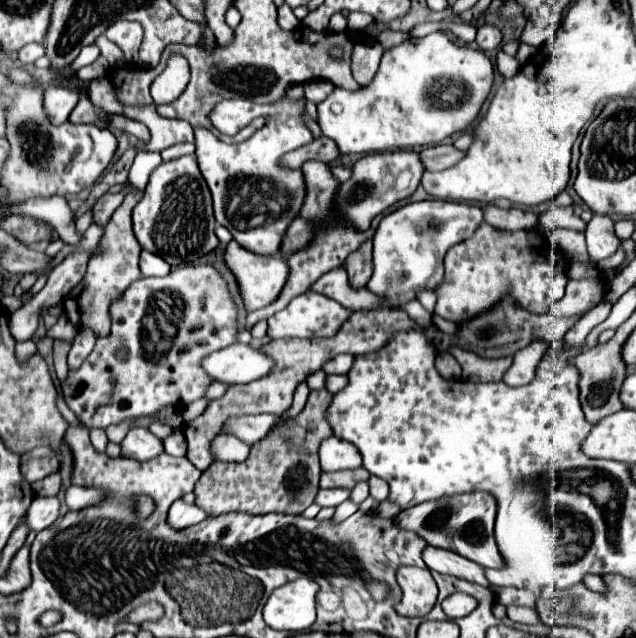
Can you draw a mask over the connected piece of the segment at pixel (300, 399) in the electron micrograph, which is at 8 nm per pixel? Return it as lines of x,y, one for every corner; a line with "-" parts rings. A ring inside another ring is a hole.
301,383
299,387
297,387
297,391
295,391
295,399
293,399
293,405
281,415
281,419
279,421
287,421
287,419
293,419
303,407
305,407
305,403
307,403
307,393
309,393
311,389
305,385
305,383

